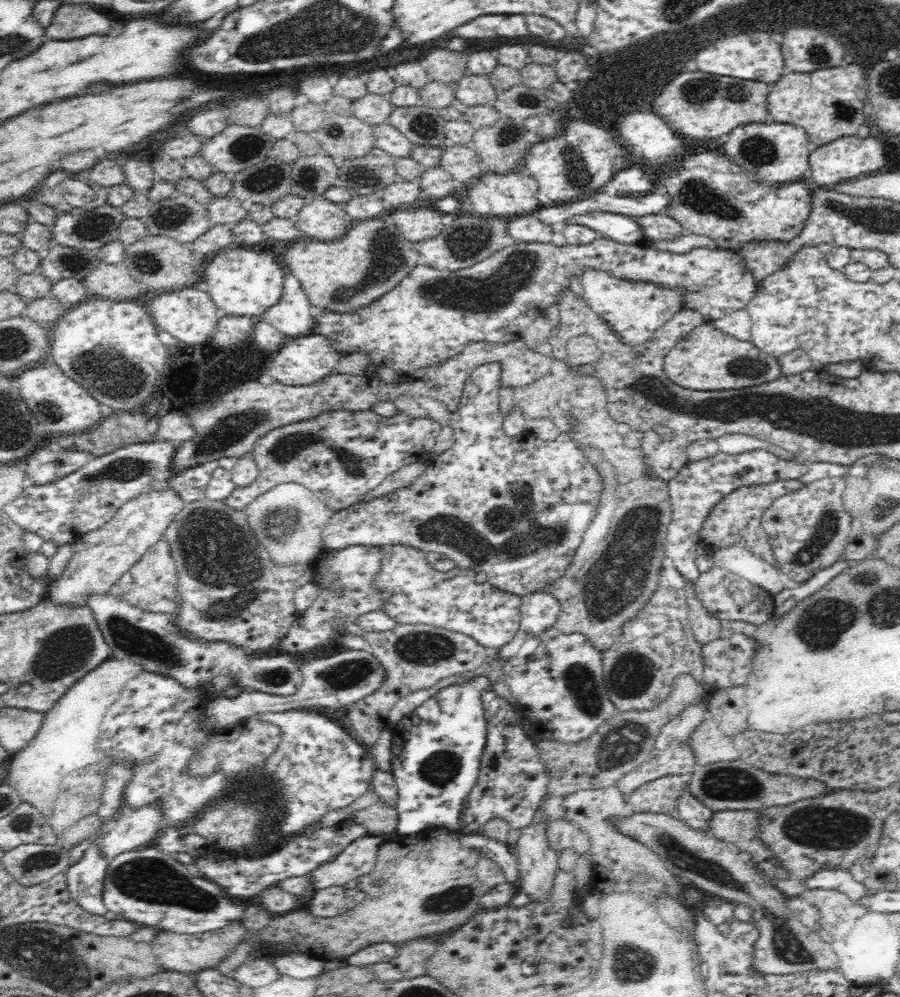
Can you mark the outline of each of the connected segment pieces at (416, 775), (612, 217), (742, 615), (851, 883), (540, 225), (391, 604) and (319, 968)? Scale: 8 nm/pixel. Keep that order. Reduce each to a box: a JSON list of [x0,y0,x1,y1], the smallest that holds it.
[[390,675,489,835],[563,212,647,244],[694,565,775,626],[802,870,873,901],[506,214,556,243],[355,545,521,651],[272,952,329,980]]

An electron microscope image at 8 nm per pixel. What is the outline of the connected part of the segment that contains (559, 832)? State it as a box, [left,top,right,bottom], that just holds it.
[546,819,591,855]

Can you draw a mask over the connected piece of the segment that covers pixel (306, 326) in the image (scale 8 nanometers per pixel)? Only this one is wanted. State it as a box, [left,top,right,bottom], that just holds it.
[260,290,314,338]

